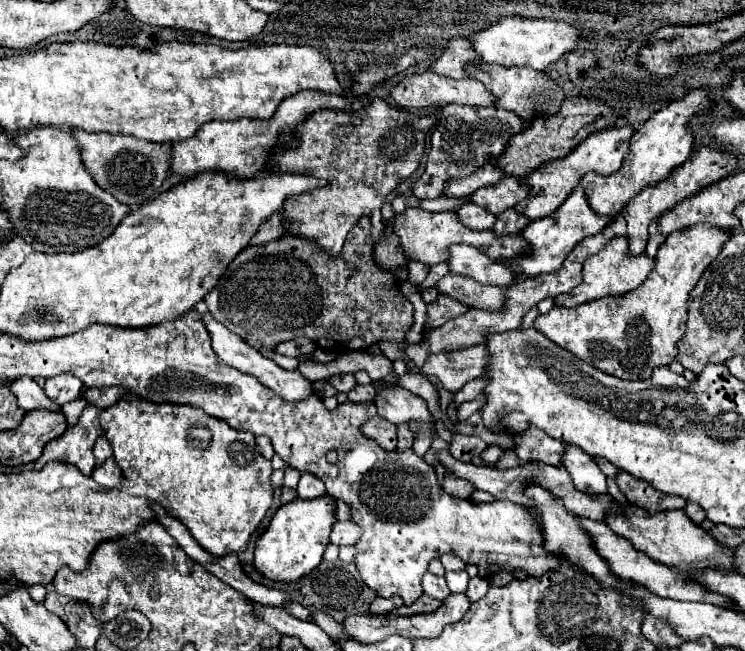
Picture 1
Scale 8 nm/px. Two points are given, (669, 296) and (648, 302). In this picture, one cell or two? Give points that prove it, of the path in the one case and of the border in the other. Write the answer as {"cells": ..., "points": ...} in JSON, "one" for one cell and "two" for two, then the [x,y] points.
{"cells":"one","points":[[655,293]]}

